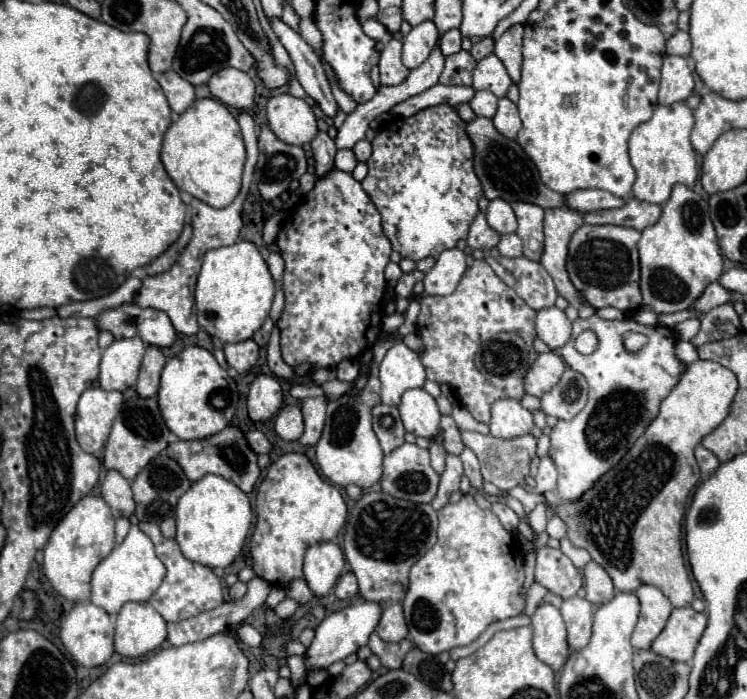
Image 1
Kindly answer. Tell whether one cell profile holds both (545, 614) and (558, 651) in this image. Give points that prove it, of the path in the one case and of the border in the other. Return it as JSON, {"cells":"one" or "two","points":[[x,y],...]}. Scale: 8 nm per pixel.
{"cells":"one","points":[[555,631]]}

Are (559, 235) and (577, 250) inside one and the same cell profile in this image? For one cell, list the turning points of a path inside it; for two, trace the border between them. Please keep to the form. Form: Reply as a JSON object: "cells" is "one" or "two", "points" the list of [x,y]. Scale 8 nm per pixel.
{"cells":"two","points":[[584,223],[576,229],[576,232],[570,239],[566,269],[572,285],[597,310]]}

